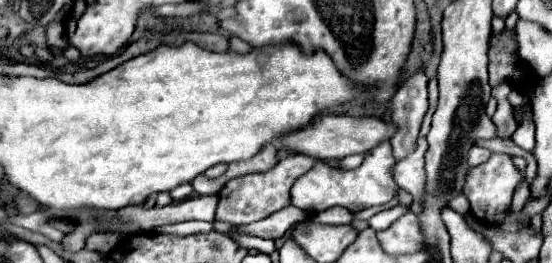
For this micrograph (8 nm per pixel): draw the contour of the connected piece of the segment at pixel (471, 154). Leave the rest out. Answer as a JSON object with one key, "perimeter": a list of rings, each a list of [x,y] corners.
{"perimeter":[[[472,146],[472,148],[468,150],[468,154],[466,154],[466,162],[468,162],[468,166],[470,166],[470,168],[474,168],[474,166],[478,166],[478,164],[486,162],[490,156],[492,156],[492,152],[490,152],[488,148]]]}

